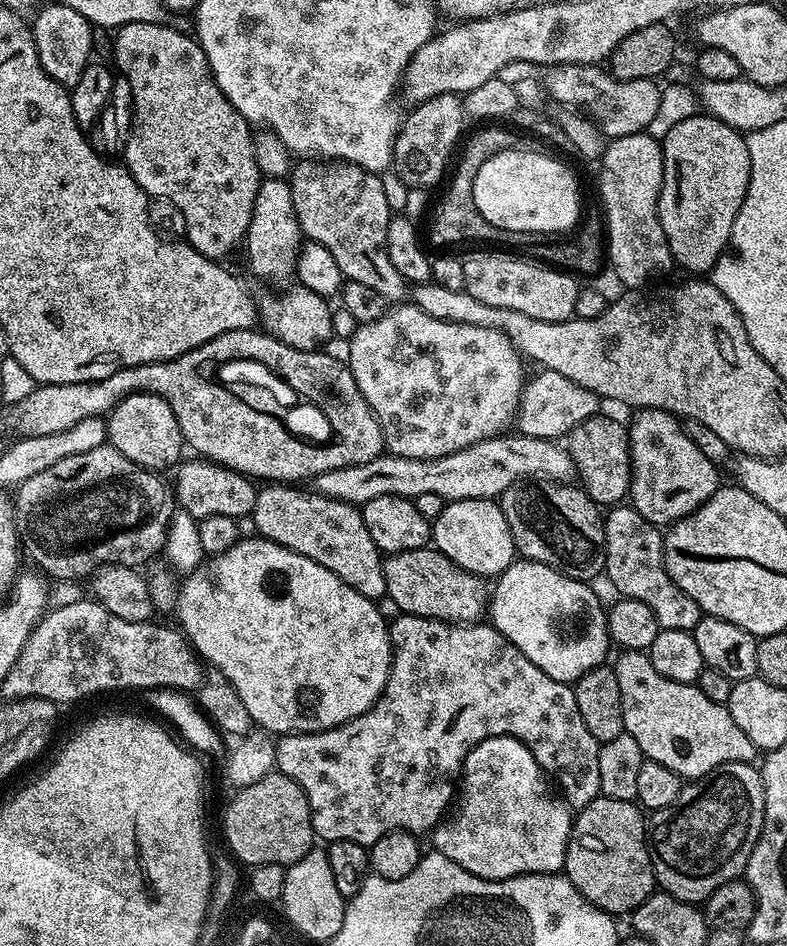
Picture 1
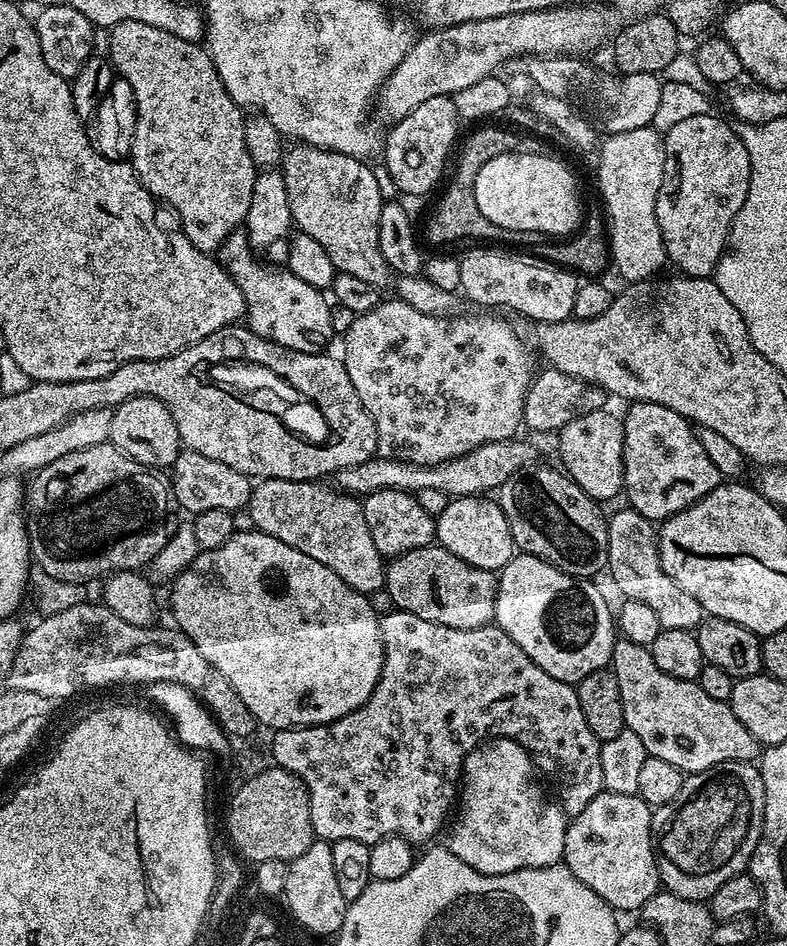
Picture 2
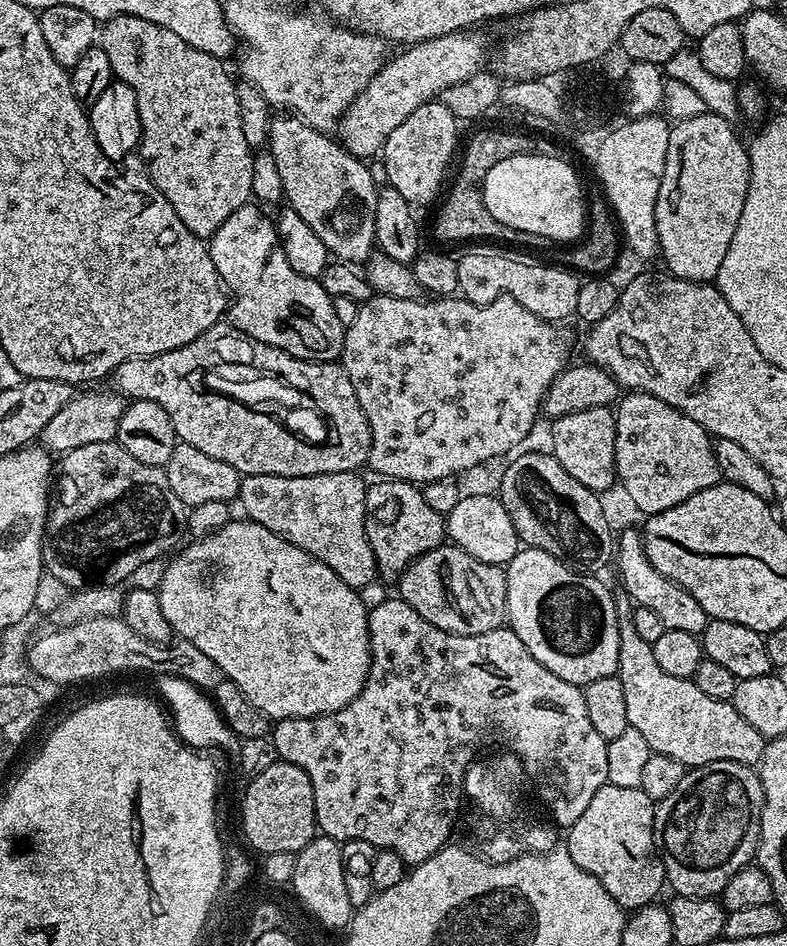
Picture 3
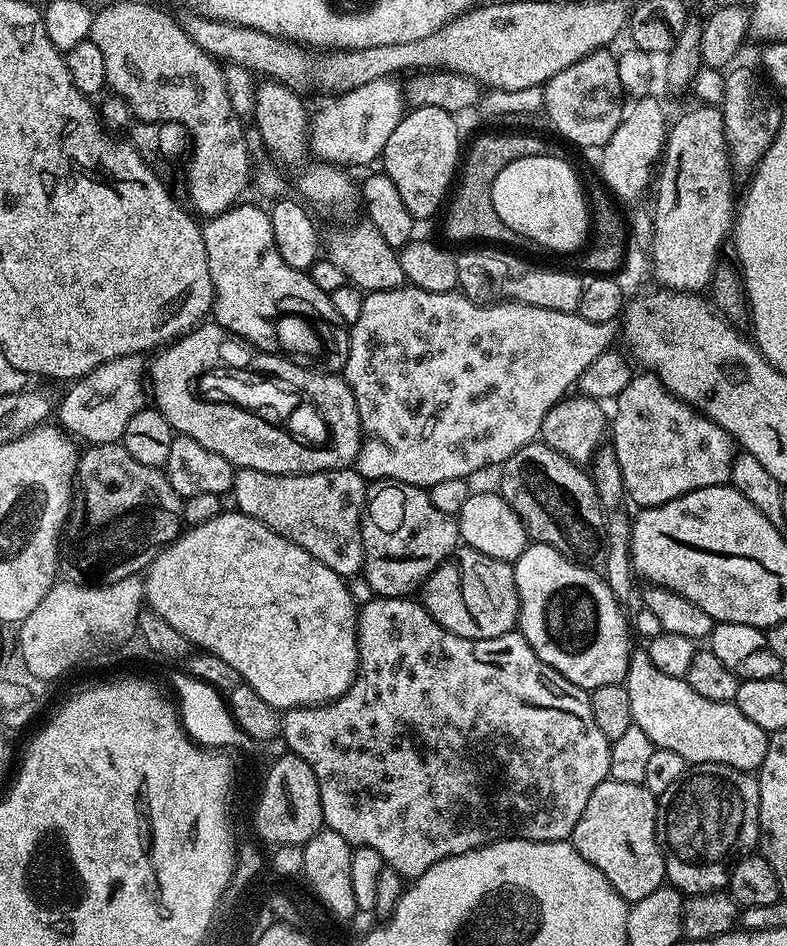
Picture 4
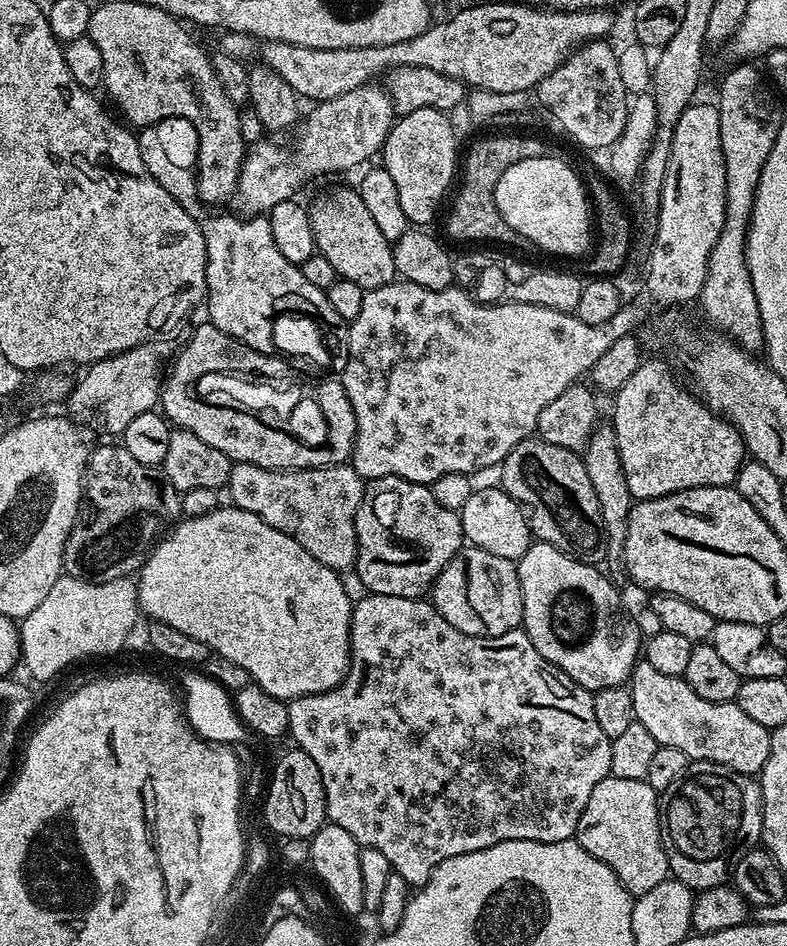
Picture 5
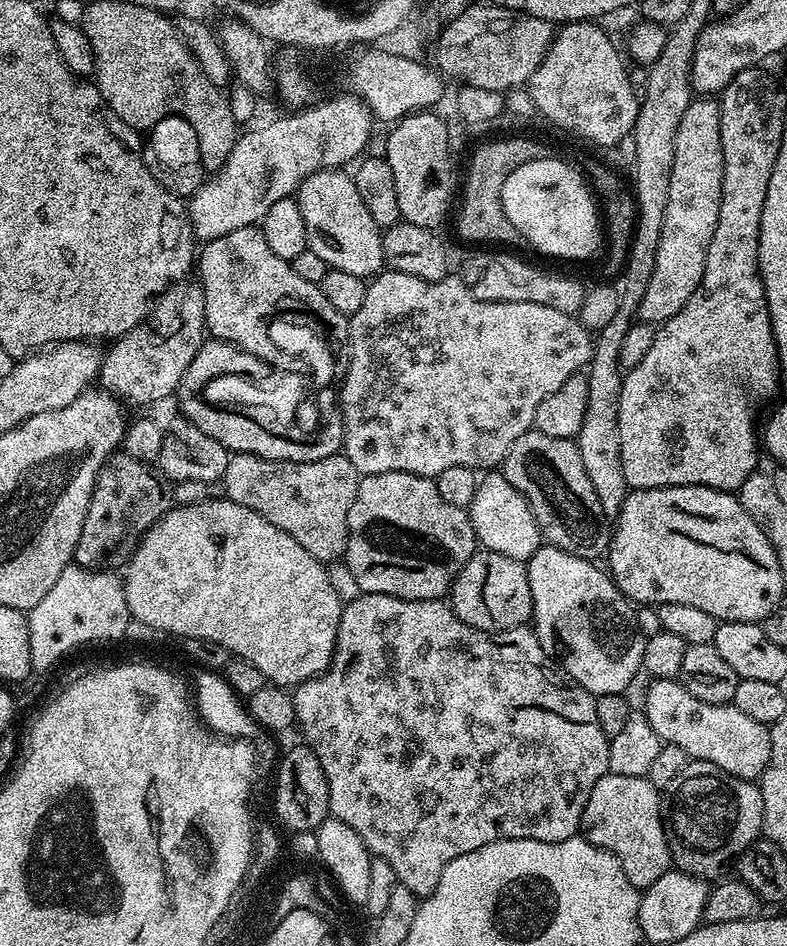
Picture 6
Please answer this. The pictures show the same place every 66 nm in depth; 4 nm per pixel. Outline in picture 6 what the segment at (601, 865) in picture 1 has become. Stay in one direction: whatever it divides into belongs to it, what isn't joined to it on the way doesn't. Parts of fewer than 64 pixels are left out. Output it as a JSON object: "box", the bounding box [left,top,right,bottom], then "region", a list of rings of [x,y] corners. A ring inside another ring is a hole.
{"box":[580,772,673,890],"region":[[[609,772],[602,777],[598,786],[590,790],[590,802],[586,802],[580,826],[585,840],[618,858],[626,878],[638,890],[649,888],[673,867],[666,820],[662,815],[662,792],[647,776]]]}

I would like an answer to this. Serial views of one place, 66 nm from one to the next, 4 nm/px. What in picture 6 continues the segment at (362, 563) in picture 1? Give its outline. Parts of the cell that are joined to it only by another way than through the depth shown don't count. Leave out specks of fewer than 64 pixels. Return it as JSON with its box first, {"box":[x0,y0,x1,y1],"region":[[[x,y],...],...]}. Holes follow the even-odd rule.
{"box":[222,452,360,562],"region":[[[234,452],[226,462],[222,483],[227,499],[254,510],[254,514],[262,514],[270,526],[286,530],[306,554],[321,562],[336,562],[346,550],[346,514],[350,514],[354,494],[358,494],[360,478],[343,454],[314,462],[278,462]]]}

